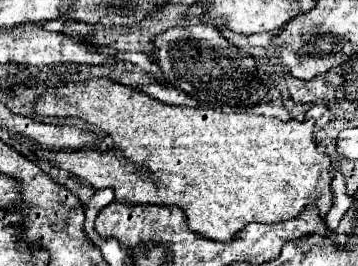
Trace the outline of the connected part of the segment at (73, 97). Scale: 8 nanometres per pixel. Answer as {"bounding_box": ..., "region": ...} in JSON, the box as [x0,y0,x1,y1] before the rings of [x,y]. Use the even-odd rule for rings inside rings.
{"bounding_box":[34,78,334,242],"region":[[[98,78],[98,80],[86,80],[86,82],[68,82],[68,84],[60,84],[56,88],[50,88],[46,90],[38,102],[34,104],[34,110],[40,112],[42,116],[78,116],[82,118],[84,122],[88,124],[94,124],[98,126],[100,130],[104,130],[112,140],[114,144],[107,148],[109,151],[99,149],[98,147],[92,147],[86,149],[77,149],[72,152],[48,152],[48,150],[36,150],[36,156],[42,158],[42,160],[48,160],[64,170],[68,170],[72,177],[77,177],[81,182],[92,186],[94,189],[112,188],[114,194],[116,194],[116,200],[118,202],[128,202],[128,204],[158,204],[158,206],[180,206],[186,216],[188,216],[188,226],[192,228],[192,232],[208,238],[208,240],[214,240],[214,242],[230,242],[230,240],[236,240],[238,232],[248,226],[248,224],[257,222],[262,224],[273,224],[280,221],[286,221],[291,218],[296,218],[306,206],[316,206],[320,210],[320,216],[326,218],[328,210],[332,208],[332,202],[334,202],[334,194],[332,194],[332,160],[330,156],[324,152],[322,146],[318,146],[312,138],[312,132],[314,132],[314,120],[288,120],[288,122],[282,122],[278,118],[266,118],[266,116],[254,116],[254,114],[246,114],[246,112],[220,112],[220,110],[212,110],[212,108],[182,108],[182,106],[170,106],[170,104],[162,104],[154,98],[150,98],[148,94],[140,92],[140,90],[134,90],[130,86],[124,86],[124,84],[118,84],[118,82],[112,82],[112,80],[106,80],[106,78]],[[140,164],[146,164],[146,168],[154,174],[154,178],[148,178],[148,180],[142,180],[136,176],[136,170]]]}

